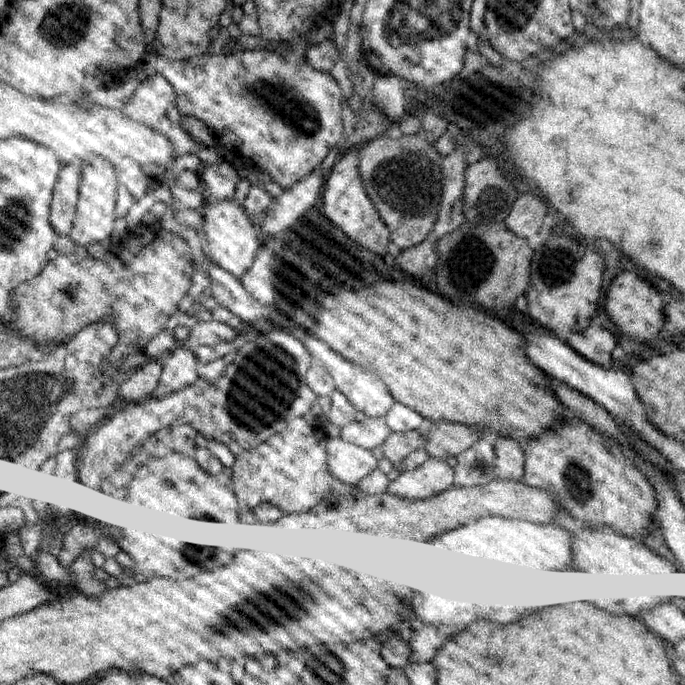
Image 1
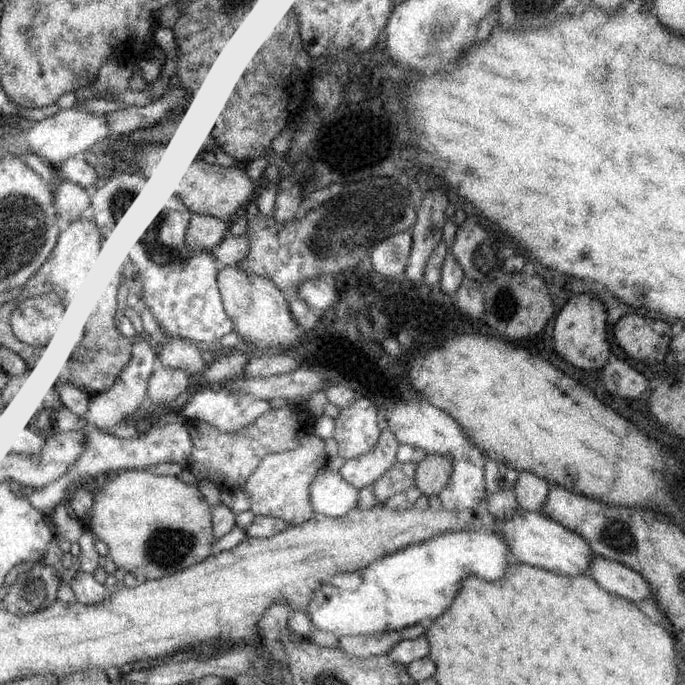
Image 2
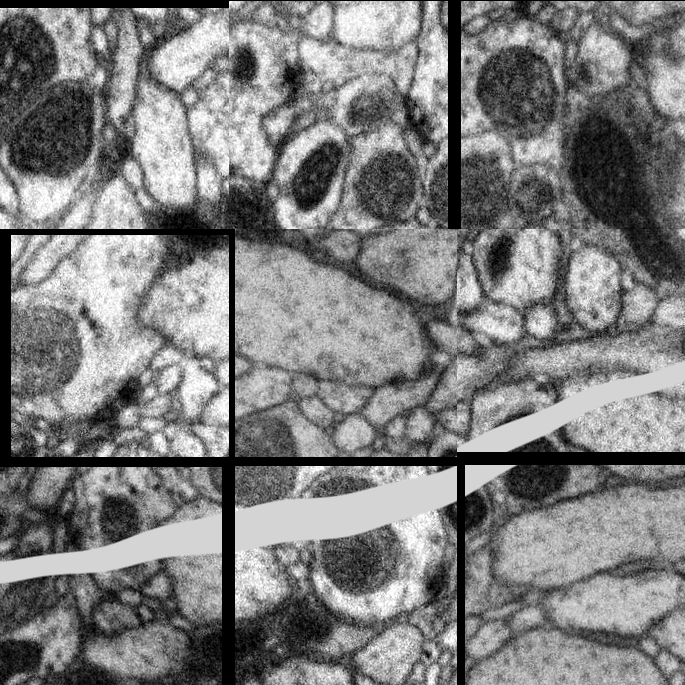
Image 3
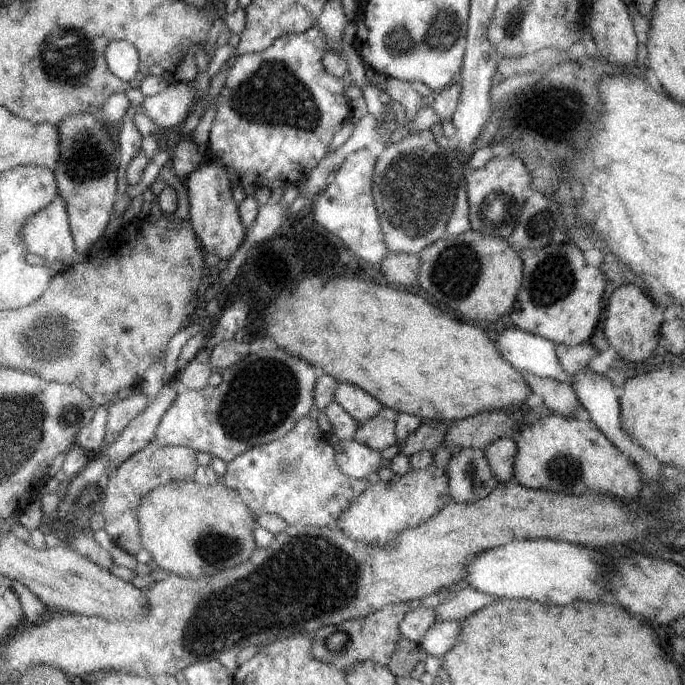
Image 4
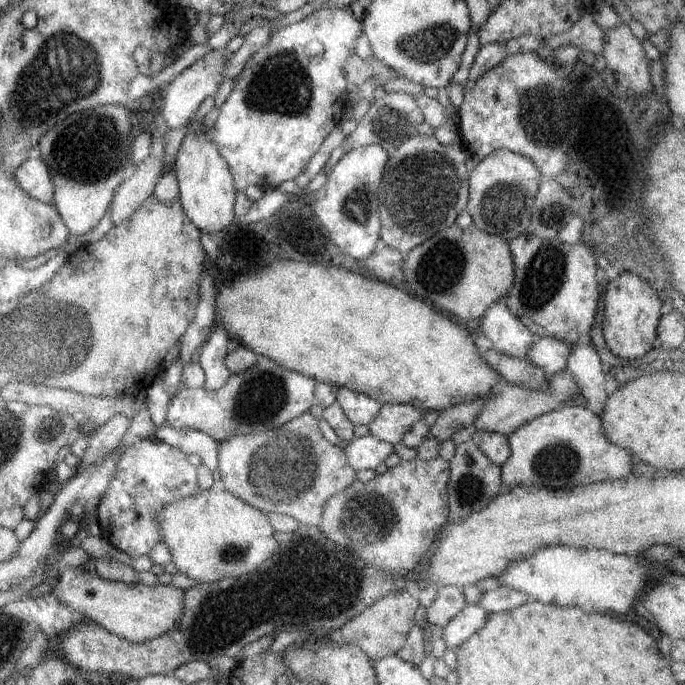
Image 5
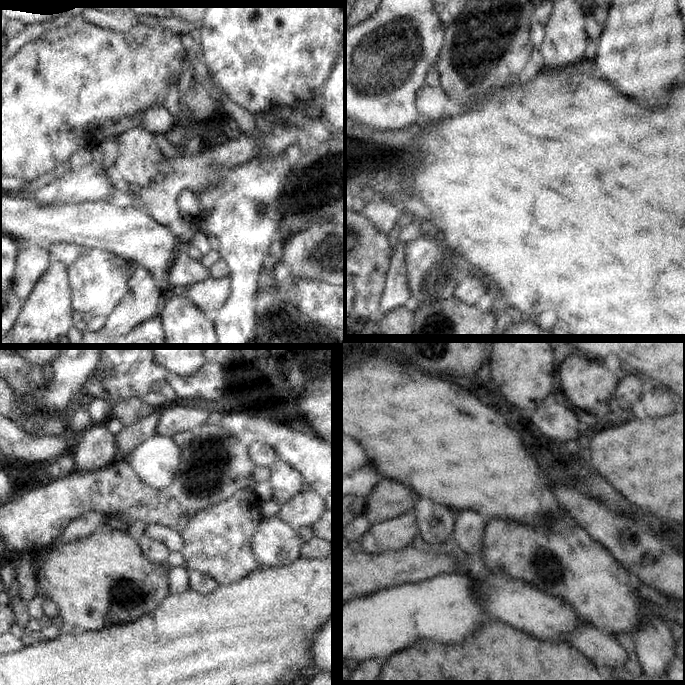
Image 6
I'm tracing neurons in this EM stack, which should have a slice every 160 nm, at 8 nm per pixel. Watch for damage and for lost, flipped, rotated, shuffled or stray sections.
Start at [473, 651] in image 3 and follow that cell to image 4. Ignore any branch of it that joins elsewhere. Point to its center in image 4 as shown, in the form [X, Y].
[436, 642]

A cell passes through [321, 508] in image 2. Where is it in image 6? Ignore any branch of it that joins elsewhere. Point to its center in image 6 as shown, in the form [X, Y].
[274, 543]

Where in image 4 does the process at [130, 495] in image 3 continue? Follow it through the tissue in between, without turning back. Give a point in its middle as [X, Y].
[154, 466]

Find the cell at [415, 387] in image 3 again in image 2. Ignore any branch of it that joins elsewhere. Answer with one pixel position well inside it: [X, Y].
[362, 471]

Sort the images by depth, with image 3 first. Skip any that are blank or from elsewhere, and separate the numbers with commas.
3, 5, 4, 1, 6, 2

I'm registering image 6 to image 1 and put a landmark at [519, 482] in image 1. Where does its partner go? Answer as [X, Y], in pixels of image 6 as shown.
[471, 543]

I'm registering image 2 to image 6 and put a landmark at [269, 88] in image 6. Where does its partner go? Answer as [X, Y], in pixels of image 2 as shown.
[322, 34]

